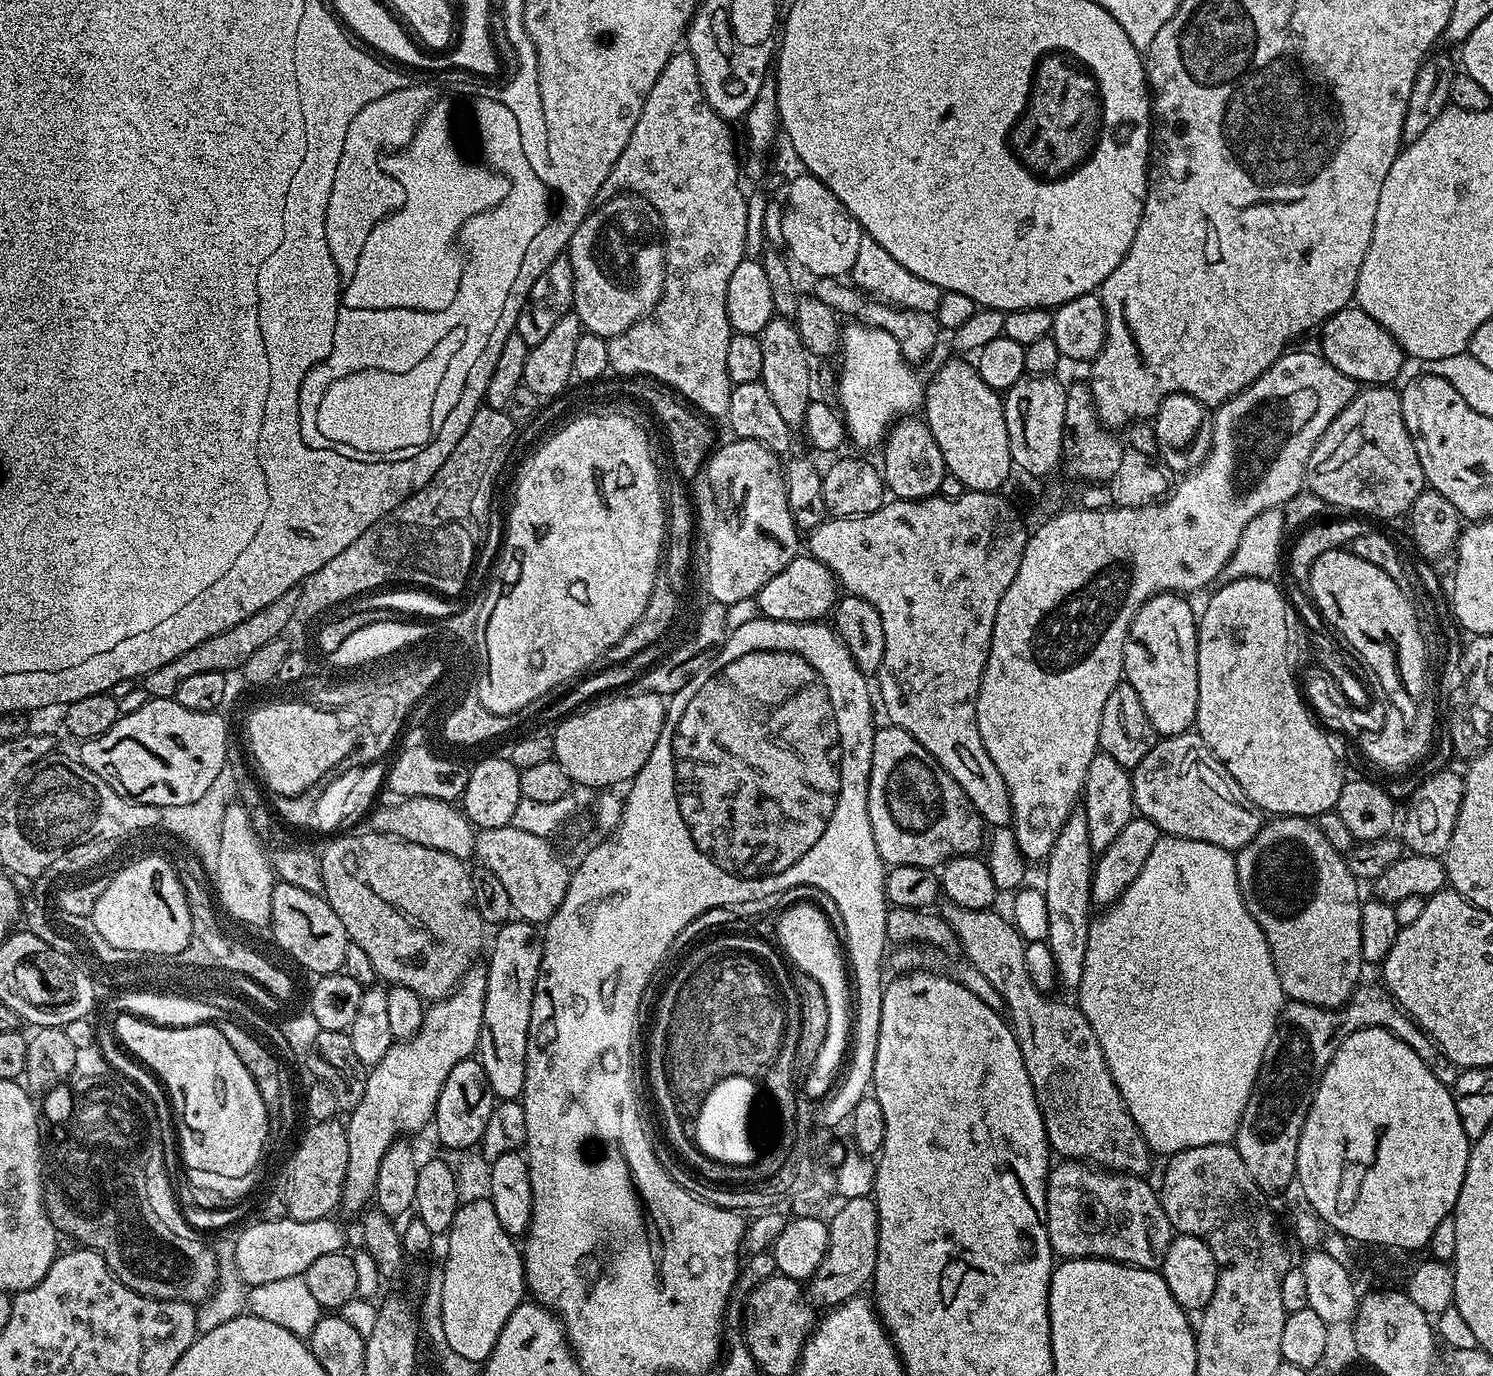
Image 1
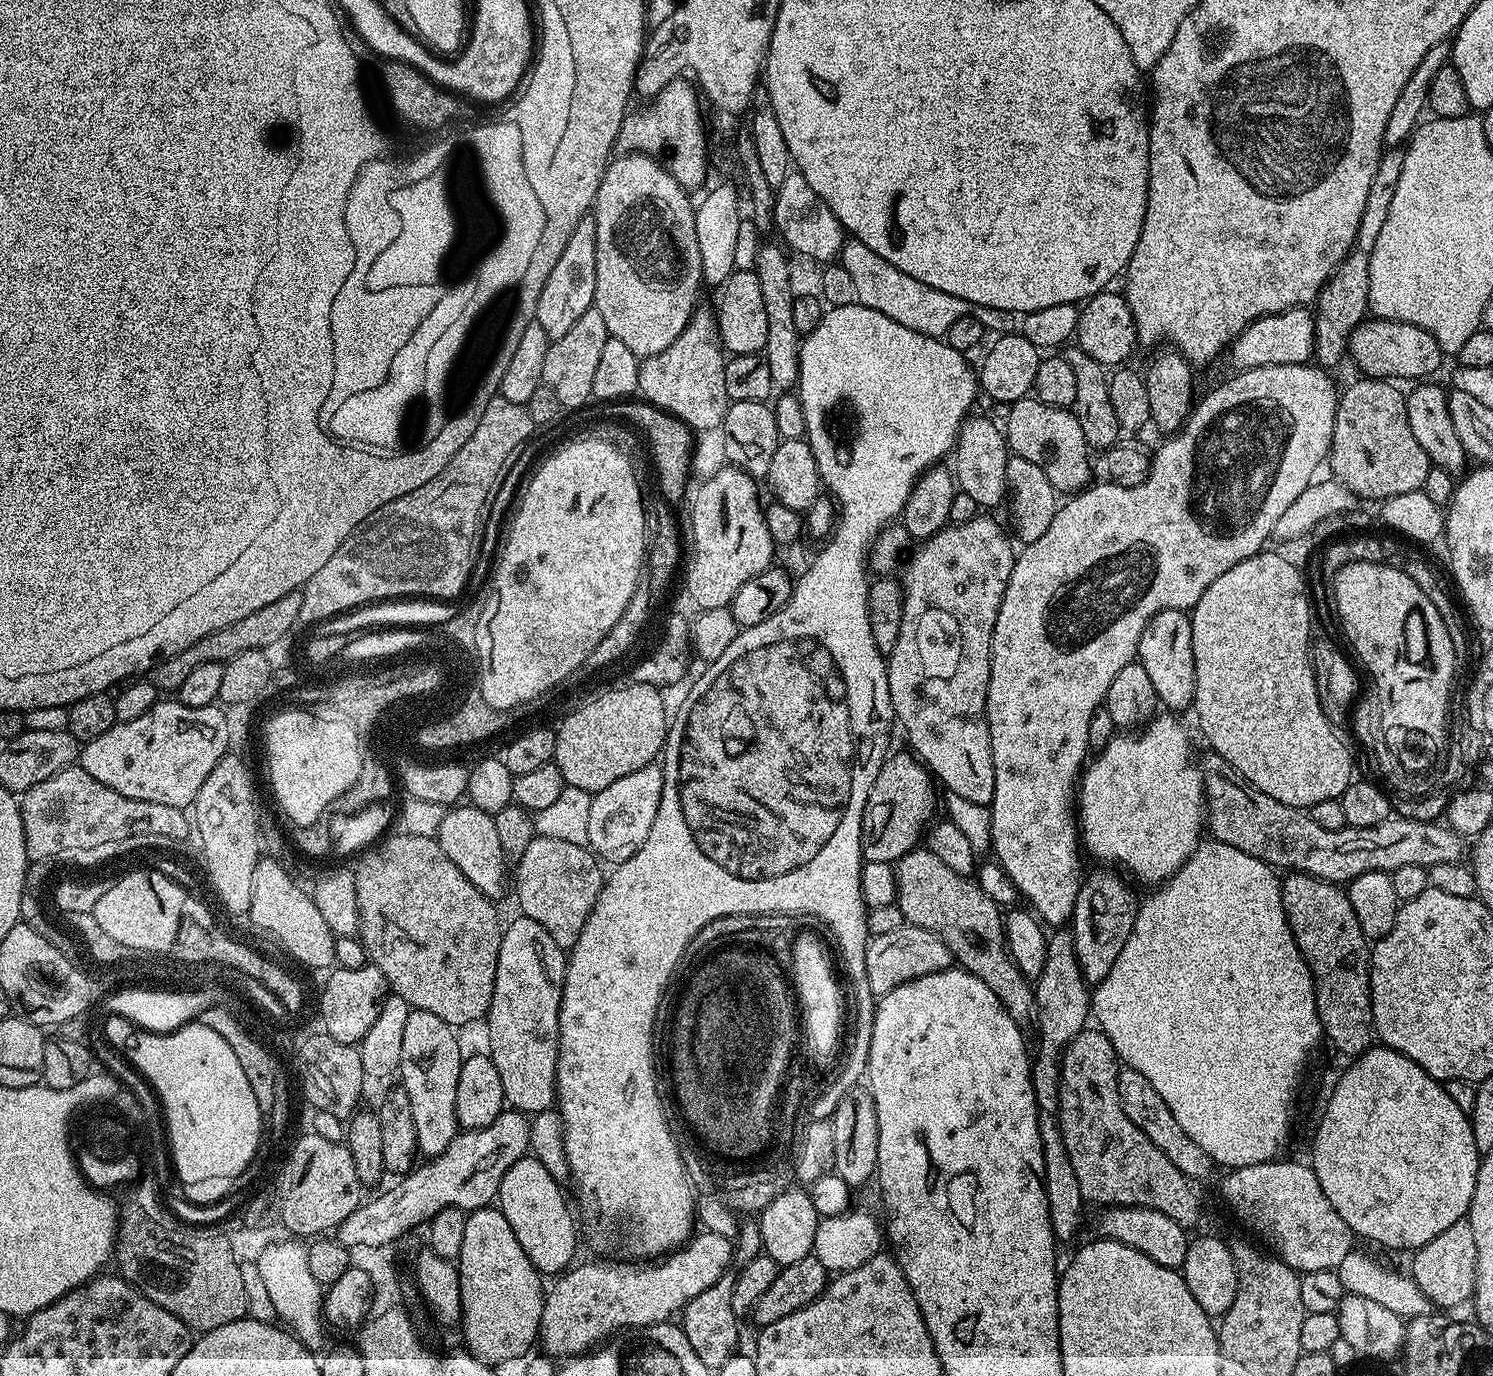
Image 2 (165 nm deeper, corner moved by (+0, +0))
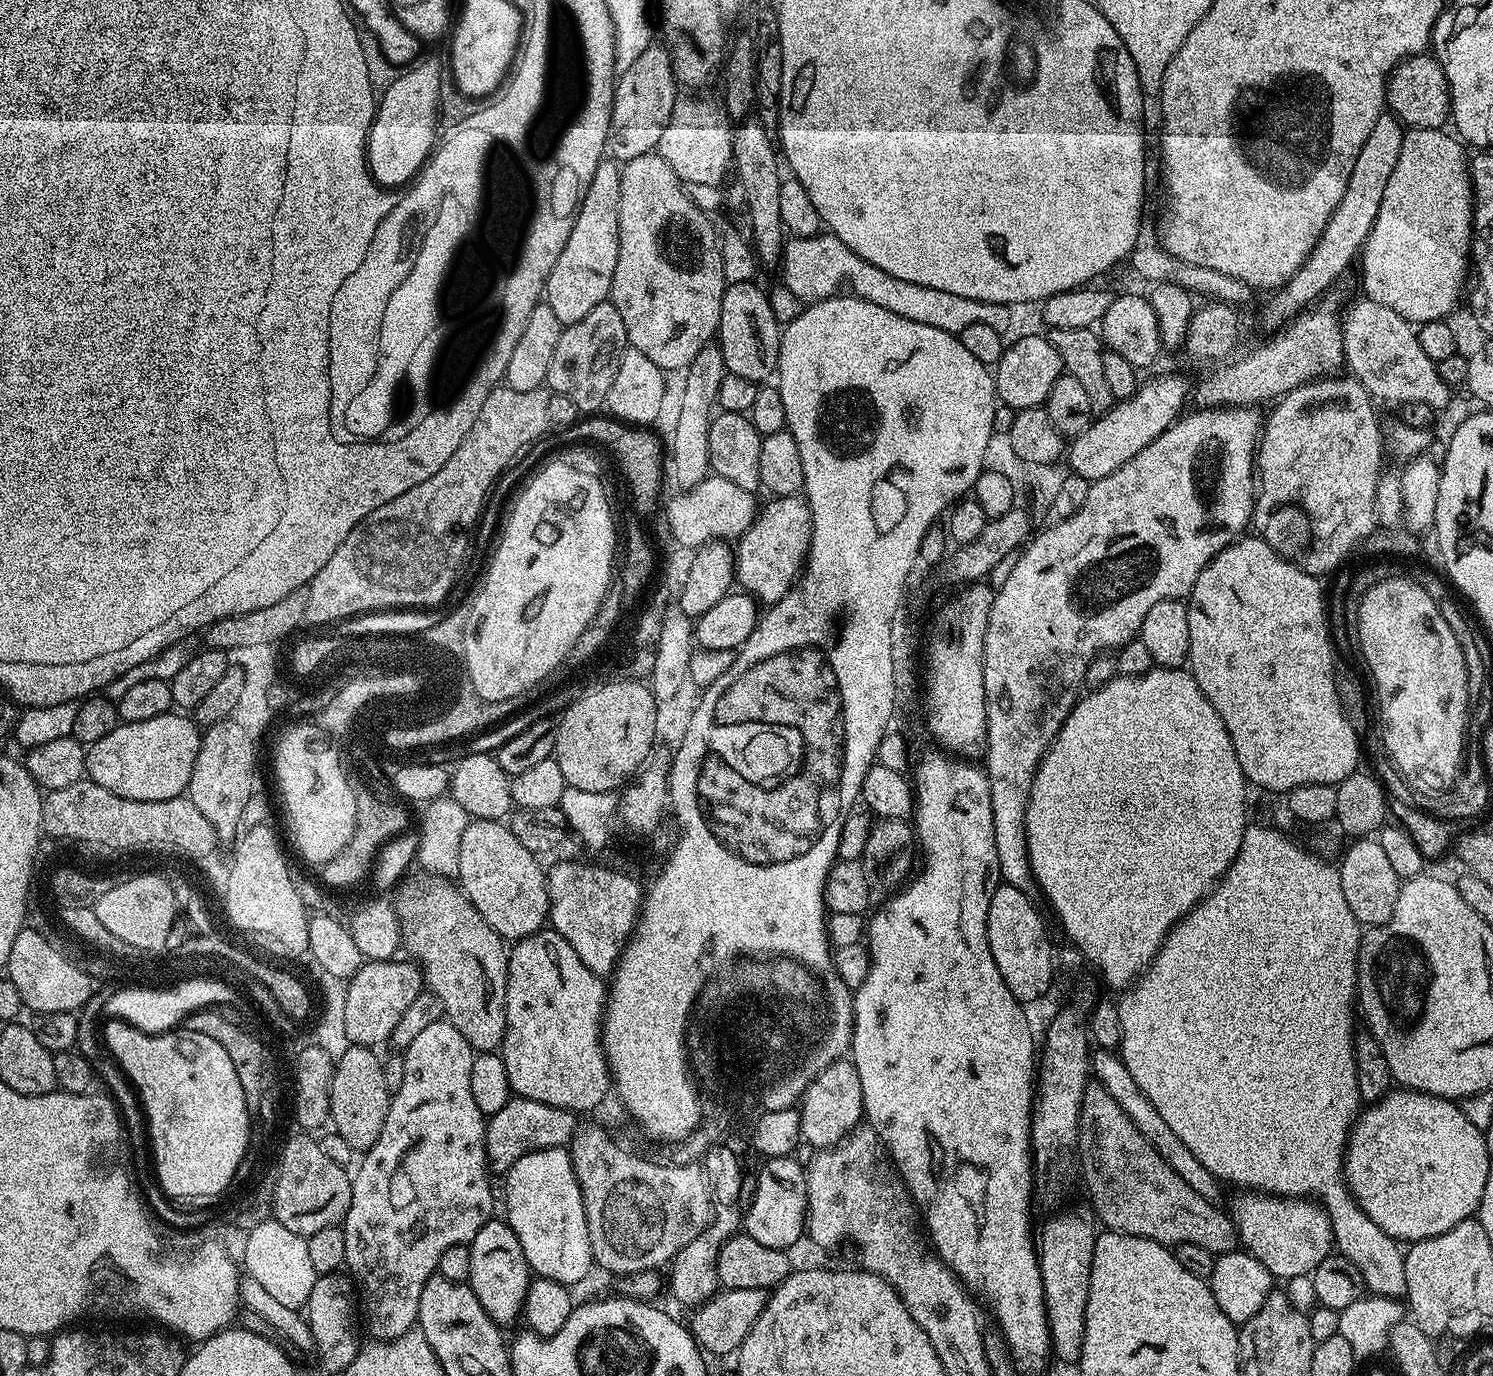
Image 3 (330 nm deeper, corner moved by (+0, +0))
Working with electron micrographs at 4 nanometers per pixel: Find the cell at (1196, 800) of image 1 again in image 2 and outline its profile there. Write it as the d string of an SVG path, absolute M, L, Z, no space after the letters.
M1208 754L1202 760L1204 795L1206 797L1206 828L1211 839L1226 842L1242 854L1250 854L1277 870L1304 872L1332 884L1347 885L1358 874L1398 870L1398 866L1433 868L1442 862L1457 863L1465 855L1466 840L1447 823L1430 820L1407 820L1396 816L1378 822L1373 828L1343 828L1325 830L1317 826L1307 811L1291 808L1270 794L1252 787L1238 773L1227 767L1224 760Z

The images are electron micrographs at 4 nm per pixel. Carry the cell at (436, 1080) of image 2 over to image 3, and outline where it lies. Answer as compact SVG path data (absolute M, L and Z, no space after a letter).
M442 1018L438 1022L434 1022L434 1026L426 1026L426 1030L422 1030L422 1034L418 1034L418 1038L414 1038L414 1042L410 1042L410 1046L403 1049L402 1055L406 1066L402 1086L397 1092L391 1093L386 1122L382 1126L382 1134L378 1134L378 1142L374 1142L374 1146L363 1153L364 1161L361 1162L360 1169L352 1176L350 1210L342 1225L346 1238L344 1264L351 1279L358 1285L359 1291L361 1293L364 1291L362 1312L364 1316L368 1315L368 1328L372 1331L371 1339L376 1342L393 1340L404 1332L413 1331L414 1325L417 1323L418 1298L422 1298L422 1286L426 1286L430 1277L437 1275L439 1259L442 1258L442 1254L452 1246L471 1245L478 1230L482 1230L484 1223L493 1219L494 1216L491 1180L493 1177L490 1175L488 1155L486 1154L486 1117L482 1110L478 1110L478 1102L474 1102L474 1094L470 1091L470 1066L474 1055L473 1048L468 1045L466 1038L462 1038L462 1034L458 1034L454 1025Z

